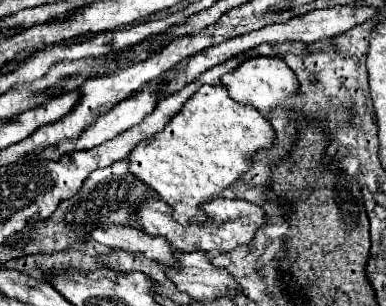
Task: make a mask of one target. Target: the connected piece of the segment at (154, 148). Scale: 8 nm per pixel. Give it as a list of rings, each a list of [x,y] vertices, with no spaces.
[[[202,85],[186,101],[178,117],[158,137],[138,143],[128,159],[130,171],[174,209],[176,221],[210,225],[202,205],[242,179],[250,171],[254,155],[260,149],[272,149],[274,141],[276,131],[262,113],[236,103],[224,85]]]

